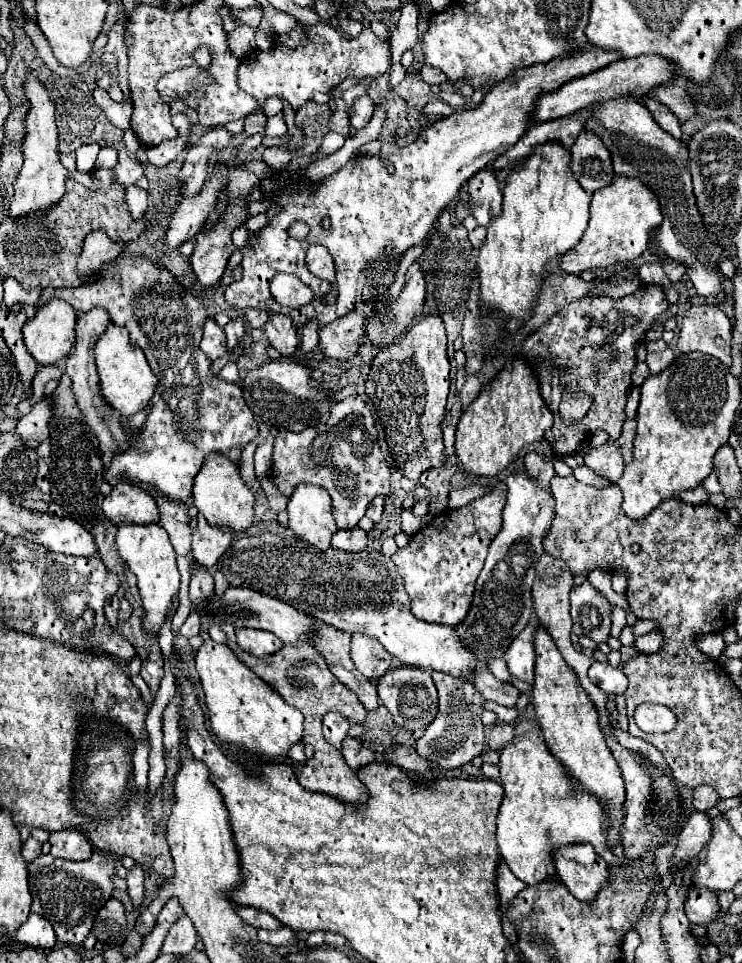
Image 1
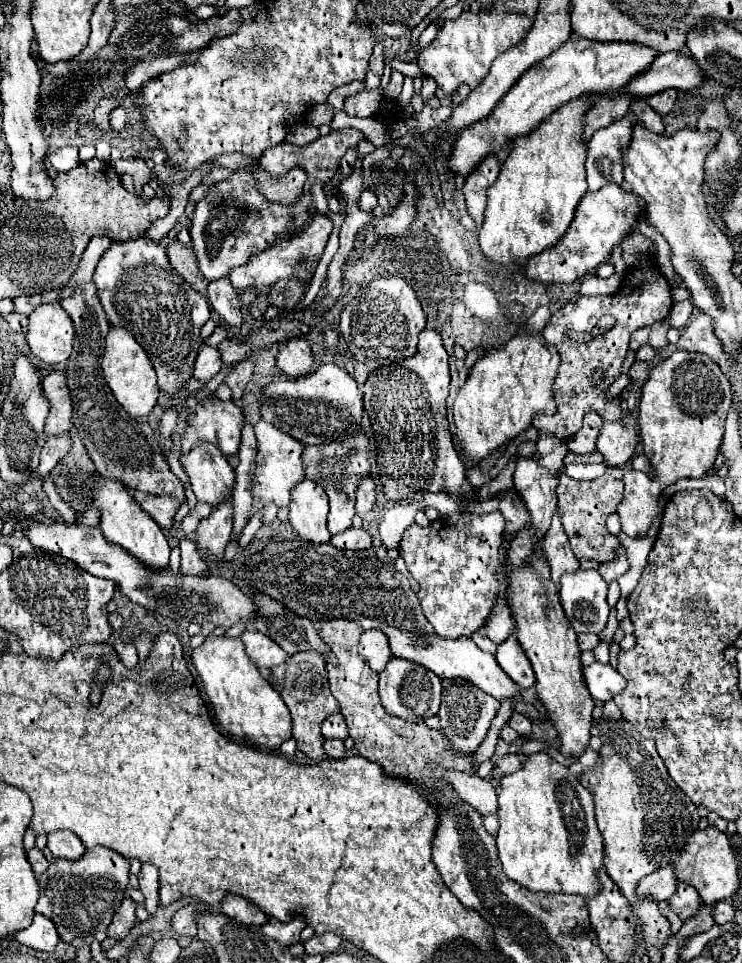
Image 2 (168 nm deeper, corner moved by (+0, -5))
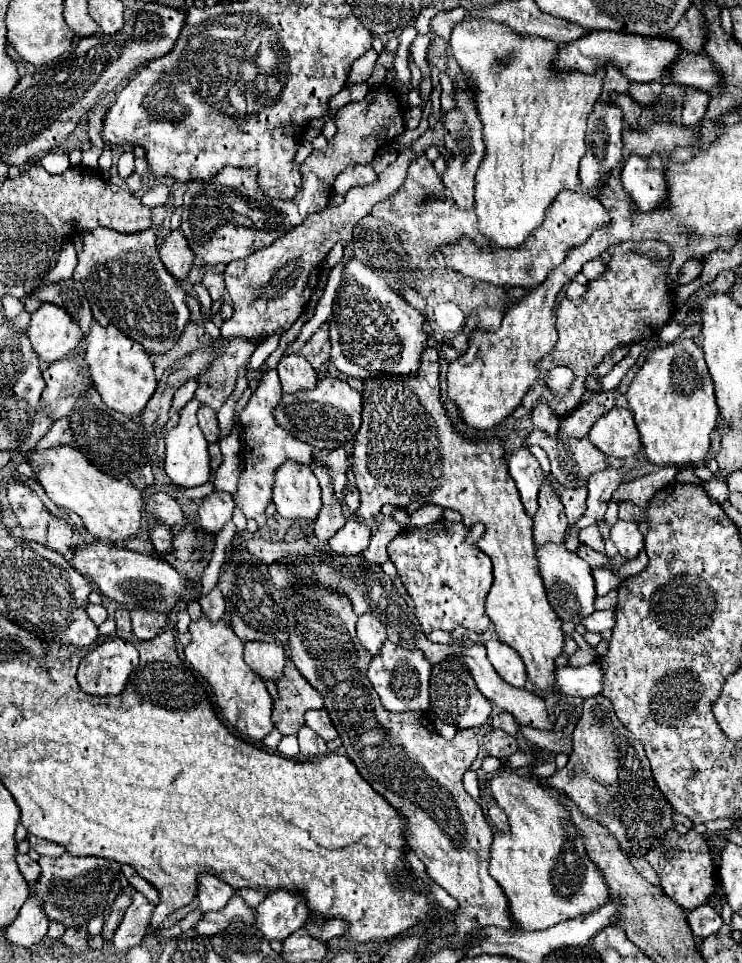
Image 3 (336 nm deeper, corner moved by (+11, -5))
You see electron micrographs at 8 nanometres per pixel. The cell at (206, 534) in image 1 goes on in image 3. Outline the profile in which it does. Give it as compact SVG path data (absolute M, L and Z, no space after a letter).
M217 491L211 493L209 497L205 497L201 501L199 527L209 535L217 535L221 531L221 527L231 519L233 509L235 509L233 495L217 493Z

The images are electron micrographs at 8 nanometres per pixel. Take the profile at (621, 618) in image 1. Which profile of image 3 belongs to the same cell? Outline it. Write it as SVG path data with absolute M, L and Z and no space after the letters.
M593 569L593 577L595 577L595 587L597 587L597 595L607 595L613 587L619 585L617 577L607 569Z

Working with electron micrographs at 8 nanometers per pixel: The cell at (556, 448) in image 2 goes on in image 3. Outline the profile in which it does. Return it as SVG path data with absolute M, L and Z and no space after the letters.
M535 405L531 411L531 421L533 421L533 429L545 431L549 437L557 435L559 421L557 421L557 417L553 417L549 405Z

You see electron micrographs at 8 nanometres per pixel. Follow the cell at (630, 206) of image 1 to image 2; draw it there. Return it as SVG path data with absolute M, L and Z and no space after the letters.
M604 185L596 193L586 193L576 207L576 217L564 233L562 241L544 249L536 257L530 257L524 267L524 275L540 283L574 283L576 279L594 273L600 263L608 263L614 245L622 243L634 229L638 217L642 215L644 201L634 193L626 193L618 185Z

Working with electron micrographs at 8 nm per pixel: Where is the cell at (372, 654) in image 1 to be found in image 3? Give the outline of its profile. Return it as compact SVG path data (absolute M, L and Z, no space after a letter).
M363 613L359 617L359 621L357 621L357 637L359 637L361 645L369 651L371 657L375 657L379 653L383 641L387 639L385 637L385 627L371 613Z

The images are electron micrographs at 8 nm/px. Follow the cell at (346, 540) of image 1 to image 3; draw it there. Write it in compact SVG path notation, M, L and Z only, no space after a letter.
M349 519L343 525L343 529L337 535L333 535L327 543L329 543L329 549L335 553L357 555L357 553L367 549L369 537L371 537L371 529L367 525Z

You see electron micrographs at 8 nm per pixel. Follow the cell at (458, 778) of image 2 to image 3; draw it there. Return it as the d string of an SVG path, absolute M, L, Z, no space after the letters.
M493 803L493 805L487 809L487 817L491 819L491 823L493 823L497 829L505 829L507 817L505 817L505 813L499 809L497 803Z

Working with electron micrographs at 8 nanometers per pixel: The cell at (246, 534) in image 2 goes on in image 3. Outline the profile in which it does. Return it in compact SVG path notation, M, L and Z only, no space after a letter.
M215 587L208 595L199 598L203 612L213 622L217 622L225 613L225 600L220 590Z

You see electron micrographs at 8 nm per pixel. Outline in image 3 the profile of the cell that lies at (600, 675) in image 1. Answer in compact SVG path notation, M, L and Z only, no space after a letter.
M593 661L585 667L559 667L557 669L557 687L561 693L577 697L577 699L589 699L597 697L603 691L603 669L599 661Z

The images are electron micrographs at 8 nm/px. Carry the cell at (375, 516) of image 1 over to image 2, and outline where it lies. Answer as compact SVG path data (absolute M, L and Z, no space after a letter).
M366 479L356 489L356 513L360 517L366 515L368 511L372 511L374 503L376 503L376 485L372 479Z

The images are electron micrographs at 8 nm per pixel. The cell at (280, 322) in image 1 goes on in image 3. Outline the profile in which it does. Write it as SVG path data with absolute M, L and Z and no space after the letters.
M297 353L283 355L277 371L279 371L283 391L287 393L295 393L301 389L313 389L313 385L317 385L317 379L319 379L315 369L309 365L309 361Z

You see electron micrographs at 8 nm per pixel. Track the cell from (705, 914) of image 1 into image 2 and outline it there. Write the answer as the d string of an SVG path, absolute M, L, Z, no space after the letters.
M678 883L678 889L676 893L668 899L668 905L670 909L682 919L690 919L692 915L696 915L696 911L702 907L702 899L700 895L696 893L696 889L692 889L690 885L684 885L684 883Z

